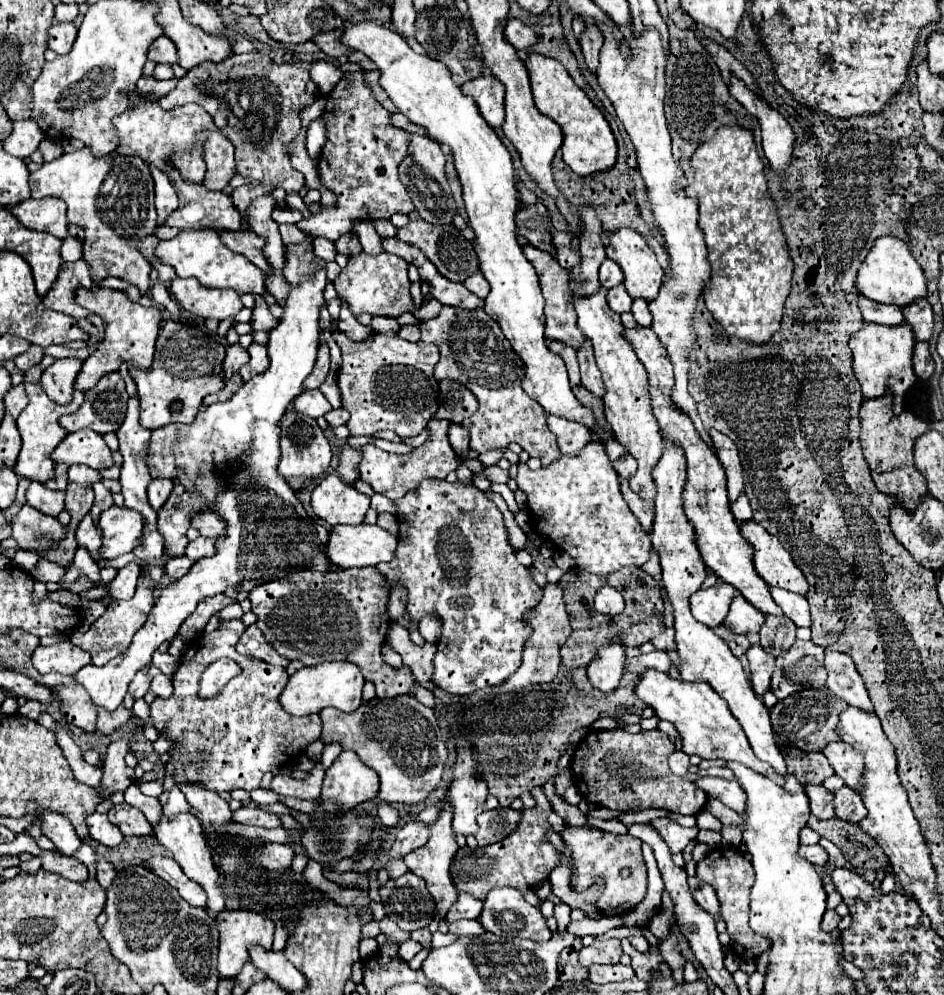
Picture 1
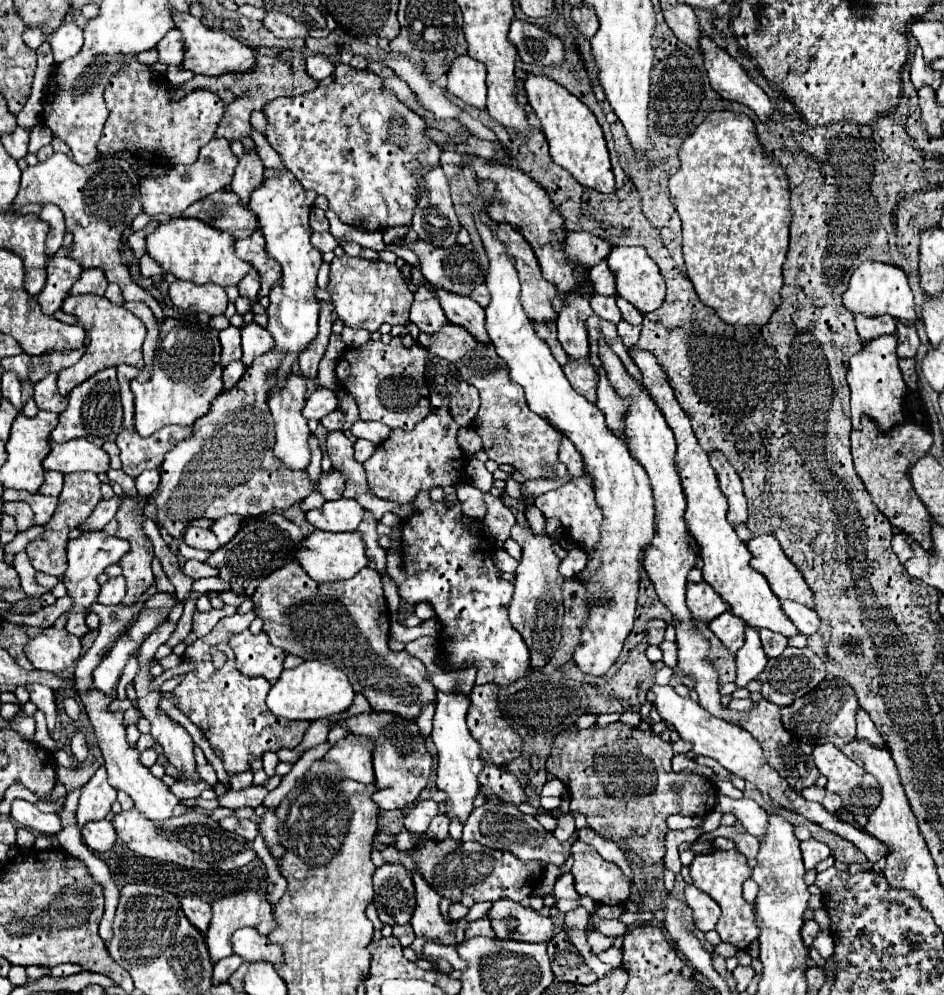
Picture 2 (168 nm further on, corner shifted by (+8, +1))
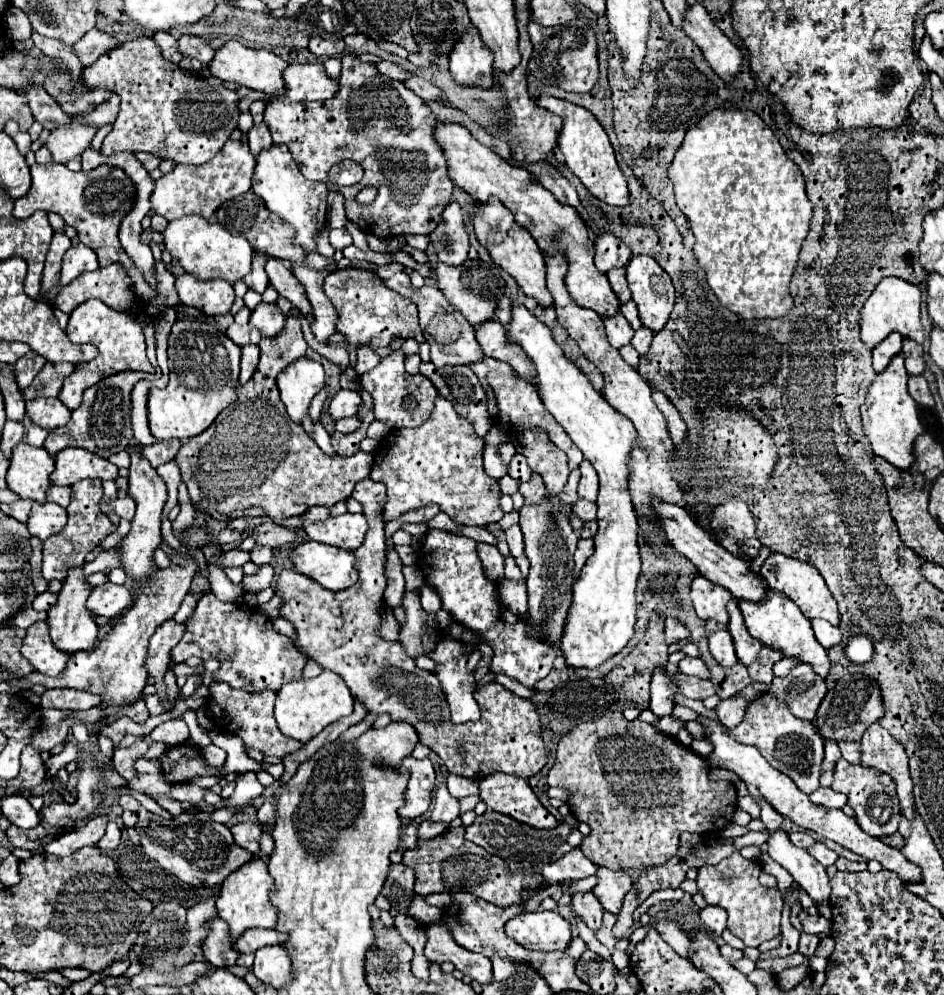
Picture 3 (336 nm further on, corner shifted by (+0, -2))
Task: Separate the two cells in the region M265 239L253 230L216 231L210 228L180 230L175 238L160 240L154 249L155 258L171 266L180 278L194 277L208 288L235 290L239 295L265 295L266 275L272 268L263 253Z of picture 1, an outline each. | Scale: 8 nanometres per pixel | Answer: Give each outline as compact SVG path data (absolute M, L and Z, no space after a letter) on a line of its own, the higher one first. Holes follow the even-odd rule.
M210 228L180 230L175 238L160 240L154 249L155 258L162 264L171 266L180 278L194 277L208 288L235 290L239 295L265 295L266 275L260 268L254 266L248 258L223 244L220 239L220 231Z
M253 230L220 231L220 239L223 244L232 249L232 252L248 258L248 261L260 268L264 275L272 273L272 268L263 253L265 239L253 233Z

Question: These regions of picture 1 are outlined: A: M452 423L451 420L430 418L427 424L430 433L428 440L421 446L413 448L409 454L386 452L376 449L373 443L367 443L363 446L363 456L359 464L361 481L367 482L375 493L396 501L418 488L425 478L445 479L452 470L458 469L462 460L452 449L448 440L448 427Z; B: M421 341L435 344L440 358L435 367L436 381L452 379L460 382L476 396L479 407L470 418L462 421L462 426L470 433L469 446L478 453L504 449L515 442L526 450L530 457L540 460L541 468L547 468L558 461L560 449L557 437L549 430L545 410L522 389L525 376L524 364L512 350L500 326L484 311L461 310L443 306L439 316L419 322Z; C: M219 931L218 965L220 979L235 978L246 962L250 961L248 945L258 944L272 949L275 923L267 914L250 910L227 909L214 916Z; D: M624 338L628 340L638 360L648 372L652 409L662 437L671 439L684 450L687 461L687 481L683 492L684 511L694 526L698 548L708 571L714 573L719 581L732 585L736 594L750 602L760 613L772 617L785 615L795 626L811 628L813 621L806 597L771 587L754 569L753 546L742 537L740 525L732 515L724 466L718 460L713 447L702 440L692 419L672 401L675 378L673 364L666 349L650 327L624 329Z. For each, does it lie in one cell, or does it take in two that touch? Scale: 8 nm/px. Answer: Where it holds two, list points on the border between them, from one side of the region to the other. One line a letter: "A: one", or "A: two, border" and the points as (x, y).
A: one
B: one
C: one
D: two, border (771, 587), (769, 589), (771, 598), (784, 614)

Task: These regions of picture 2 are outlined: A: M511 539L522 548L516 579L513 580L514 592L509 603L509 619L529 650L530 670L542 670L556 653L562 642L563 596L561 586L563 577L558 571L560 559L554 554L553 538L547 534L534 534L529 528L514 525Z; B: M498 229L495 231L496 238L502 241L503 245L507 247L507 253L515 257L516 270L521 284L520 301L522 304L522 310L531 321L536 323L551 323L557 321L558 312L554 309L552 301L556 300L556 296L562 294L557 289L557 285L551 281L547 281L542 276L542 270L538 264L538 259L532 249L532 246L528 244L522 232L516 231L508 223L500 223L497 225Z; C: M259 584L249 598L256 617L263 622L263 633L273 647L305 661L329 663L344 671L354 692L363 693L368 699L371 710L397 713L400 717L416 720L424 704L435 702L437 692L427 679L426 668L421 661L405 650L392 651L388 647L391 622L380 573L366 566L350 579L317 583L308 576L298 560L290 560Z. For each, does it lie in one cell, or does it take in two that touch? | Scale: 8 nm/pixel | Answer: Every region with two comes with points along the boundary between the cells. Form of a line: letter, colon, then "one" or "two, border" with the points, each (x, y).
A: one
B: one
C: one

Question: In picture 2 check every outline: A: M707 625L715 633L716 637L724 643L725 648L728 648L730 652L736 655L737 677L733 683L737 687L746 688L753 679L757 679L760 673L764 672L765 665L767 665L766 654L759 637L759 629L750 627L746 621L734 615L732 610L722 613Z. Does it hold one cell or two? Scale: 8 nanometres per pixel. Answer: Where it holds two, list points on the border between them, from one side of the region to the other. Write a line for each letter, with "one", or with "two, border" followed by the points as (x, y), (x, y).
A: two, border (748, 625), (744, 629), (744, 640), (735, 651), (735, 654)

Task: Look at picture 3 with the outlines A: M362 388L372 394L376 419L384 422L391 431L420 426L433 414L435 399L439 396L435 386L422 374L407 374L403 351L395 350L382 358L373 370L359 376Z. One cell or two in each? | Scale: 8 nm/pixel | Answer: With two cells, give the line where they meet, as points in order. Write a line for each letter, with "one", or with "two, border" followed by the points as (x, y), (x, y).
A: one

